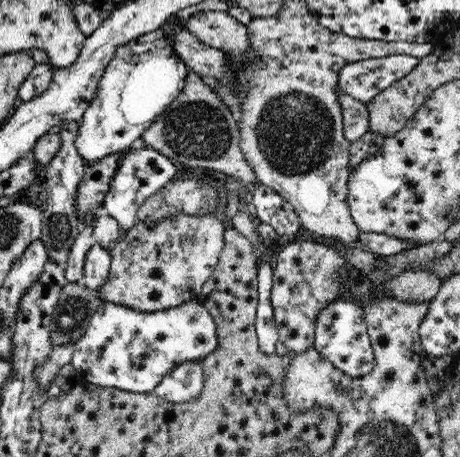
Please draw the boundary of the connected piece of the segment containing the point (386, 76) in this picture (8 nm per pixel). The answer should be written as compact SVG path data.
M404 54L388 55L380 58L367 58L346 63L346 66L340 68L338 72L338 87L346 94L352 96L356 100L367 103L372 100L381 90L384 90L396 80L404 78L408 72L412 72L412 68L419 63L419 59L415 56Z

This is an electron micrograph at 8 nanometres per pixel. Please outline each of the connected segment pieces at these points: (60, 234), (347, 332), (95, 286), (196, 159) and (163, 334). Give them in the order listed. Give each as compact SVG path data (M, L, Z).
M69 120L68 127L65 130L60 130L63 141L62 149L43 168L42 178L48 184L49 195L46 200L46 208L43 210L43 226L39 240L46 249L49 261L62 267L66 266L70 250L72 250L82 227L80 226L80 213L78 213L78 186L80 186L80 180L84 178L86 166L74 147L78 127L78 121Z
M348 264L341 273L337 274L337 279L336 283L340 285L340 291L319 311L312 347L346 376L352 379L360 378L370 374L375 366L373 348L363 317L362 301L352 293L355 285L364 282L364 274Z
M98 243L88 251L84 264L82 281L97 293L104 289L110 276L111 252Z
M190 70L184 89L160 113L158 120L146 128L140 141L159 154L188 167L218 170L252 186L260 184L254 167L250 166L241 150L239 120L211 91L205 79L194 71Z
M197 300L184 301L177 307L156 312L140 312L134 307L114 301L102 301L89 320L86 332L76 342L71 364L78 373L87 378L88 383L101 387L114 387L133 393L152 393L154 388L175 366L185 360L203 358L216 348L215 322L210 310Z

